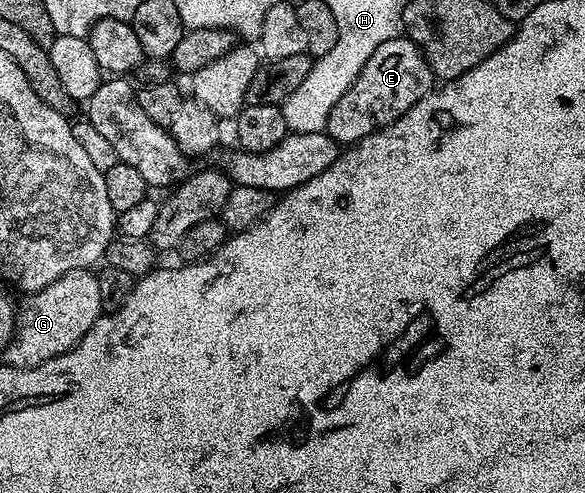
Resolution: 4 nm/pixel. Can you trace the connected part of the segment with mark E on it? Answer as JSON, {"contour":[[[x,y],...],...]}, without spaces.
{"contour":[[[400,35],[381,43],[373,55],[369,55],[369,63],[361,67],[353,87],[337,99],[337,107],[329,111],[326,132],[338,141],[340,146],[350,147],[356,141],[365,139],[371,133],[393,124],[413,103],[421,100],[431,92],[437,78],[431,72],[429,63],[420,49],[406,35]]]}

